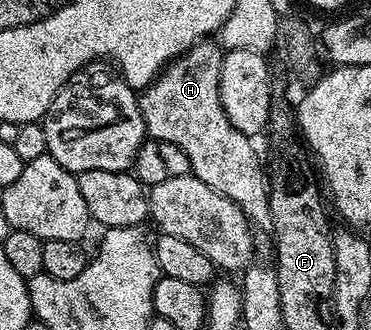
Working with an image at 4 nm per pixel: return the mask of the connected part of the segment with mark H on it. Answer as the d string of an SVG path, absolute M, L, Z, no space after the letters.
M207 38L193 44L182 56L171 60L148 87L141 89L138 96L140 114L149 139L163 140L184 150L192 175L200 178L204 186L216 190L216 194L232 198L259 233L269 233L272 210L268 172L258 161L255 141L240 134L240 130L228 122L228 114L224 114L220 102L220 68L224 52L214 42Z

